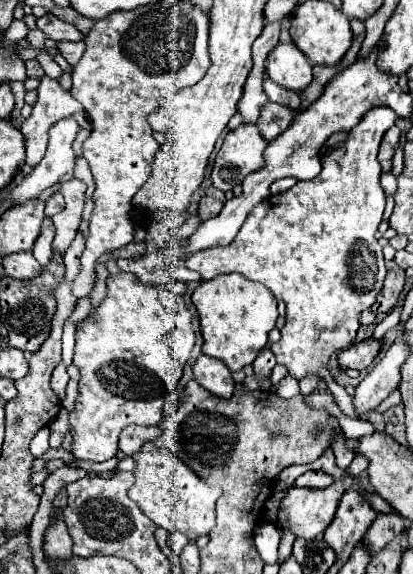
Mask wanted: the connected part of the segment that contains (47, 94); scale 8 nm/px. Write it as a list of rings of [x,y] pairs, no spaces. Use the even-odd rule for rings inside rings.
[[[41,77],[41,83],[37,87],[39,101],[35,103],[31,117],[25,119],[19,127],[19,131],[25,137],[25,151],[27,151],[27,163],[35,167],[47,149],[47,131],[53,123],[59,119],[73,115],[83,109],[81,103],[77,103],[67,89],[63,89],[55,79]]]

